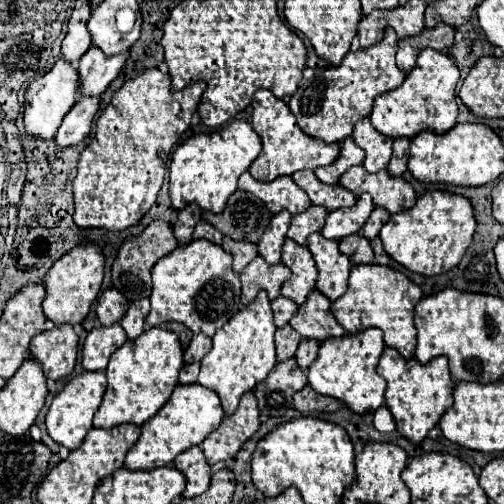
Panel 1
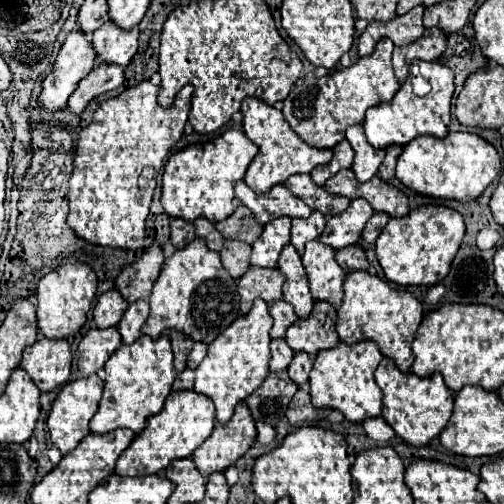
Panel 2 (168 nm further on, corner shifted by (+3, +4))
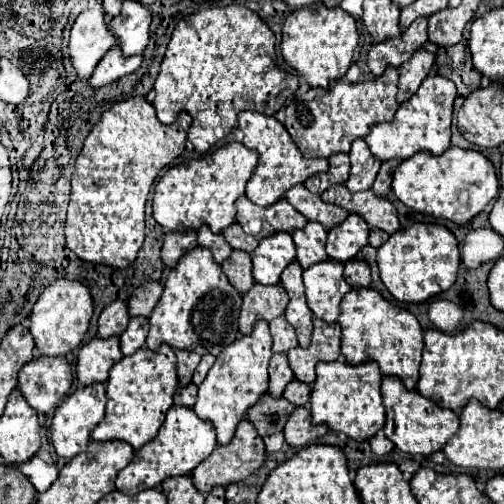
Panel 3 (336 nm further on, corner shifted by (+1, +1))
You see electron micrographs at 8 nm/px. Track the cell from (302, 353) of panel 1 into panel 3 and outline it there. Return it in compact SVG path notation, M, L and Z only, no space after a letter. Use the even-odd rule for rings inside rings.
M294 379L292 383L286 385L284 399L288 399L296 407L304 407L304 405L308 405L308 399L310 399L310 387L306 383L300 383Z

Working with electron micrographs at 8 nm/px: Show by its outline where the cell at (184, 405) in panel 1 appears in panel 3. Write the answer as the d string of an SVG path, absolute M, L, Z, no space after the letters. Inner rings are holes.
M170 407L166 421L162 423L158 435L136 451L134 459L118 473L116 489L126 495L136 495L146 489L156 489L166 477L190 475L204 457L208 457L216 447L216 433L208 427L206 421L198 419L196 413L188 407Z

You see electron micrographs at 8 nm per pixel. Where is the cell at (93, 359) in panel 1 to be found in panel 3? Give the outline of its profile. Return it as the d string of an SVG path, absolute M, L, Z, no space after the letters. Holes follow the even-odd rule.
M94 337L78 353L76 377L82 385L104 383L108 379L110 367L120 359L122 359L122 351L118 337L108 337L108 339Z

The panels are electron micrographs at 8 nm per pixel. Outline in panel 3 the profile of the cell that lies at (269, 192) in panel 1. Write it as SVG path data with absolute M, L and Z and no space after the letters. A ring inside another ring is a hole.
M242 195L236 201L236 209L236 223L240 223L240 227L258 241L278 231L292 233L294 229L302 229L308 223L304 215L296 213L294 207L284 199L280 199L272 207L258 207L246 195Z

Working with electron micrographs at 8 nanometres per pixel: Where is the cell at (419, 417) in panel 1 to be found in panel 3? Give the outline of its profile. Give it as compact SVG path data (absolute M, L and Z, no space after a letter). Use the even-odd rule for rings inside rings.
M396 377L382 379L382 397L386 407L386 425L382 431L398 451L410 455L432 455L458 431L458 417L454 411L438 407L436 401L422 397L418 391L408 391Z

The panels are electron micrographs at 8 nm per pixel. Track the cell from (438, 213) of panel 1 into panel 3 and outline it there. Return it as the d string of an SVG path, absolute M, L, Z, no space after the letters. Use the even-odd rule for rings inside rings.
M416 223L390 235L390 239L378 249L378 269L382 283L394 299L402 303L424 303L454 285L460 269L458 241L442 225Z

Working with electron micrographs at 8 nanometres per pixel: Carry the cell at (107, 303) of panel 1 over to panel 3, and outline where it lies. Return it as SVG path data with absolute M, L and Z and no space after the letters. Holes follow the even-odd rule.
M114 301L110 303L100 319L98 319L98 335L102 339L108 339L112 335L120 335L124 331L124 327L128 327L130 315L128 315L128 307L124 301Z

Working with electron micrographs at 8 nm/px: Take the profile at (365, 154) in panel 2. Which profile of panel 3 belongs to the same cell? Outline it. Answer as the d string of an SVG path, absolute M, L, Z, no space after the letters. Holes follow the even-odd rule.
M356 139L352 143L352 149L350 149L350 177L348 181L344 183L348 191L352 193L358 193L358 191L366 191L372 187L376 175L378 175L378 169L380 169L380 161L370 153L368 145L364 139Z

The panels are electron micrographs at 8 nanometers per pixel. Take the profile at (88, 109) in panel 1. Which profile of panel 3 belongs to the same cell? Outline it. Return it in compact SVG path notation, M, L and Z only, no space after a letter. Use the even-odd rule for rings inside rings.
M114 45L108 55L104 55L104 59L100 59L100 63L96 65L96 71L92 73L92 79L90 79L90 85L92 87L102 87L102 85L108 85L108 83L114 83L118 81L120 77L136 71L142 63L142 55L132 55L132 57L126 57L122 51L120 51L120 45Z

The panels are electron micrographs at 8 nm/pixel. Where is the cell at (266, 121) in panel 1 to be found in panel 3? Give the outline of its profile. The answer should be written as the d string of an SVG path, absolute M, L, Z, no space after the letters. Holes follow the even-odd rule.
M244 111L238 115L238 127L244 131L242 143L250 149L256 149L260 155L258 167L246 185L246 197L260 207L270 207L272 203L282 199L286 191L292 189L294 185L304 183L308 177L316 173L328 171L328 159L304 159L298 147L292 143L284 125L278 123L274 117L268 117L256 111Z

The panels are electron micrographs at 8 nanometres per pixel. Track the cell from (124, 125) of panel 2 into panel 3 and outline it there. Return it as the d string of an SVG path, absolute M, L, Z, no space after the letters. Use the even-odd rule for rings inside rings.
M132 97L114 103L108 111L104 111L102 119L88 133L72 175L72 193L66 215L66 247L72 253L76 253L86 263L108 265L114 269L126 269L136 259L136 253L144 243L146 197L152 185L158 181L162 169L182 155L190 123L192 117L180 113L172 125L162 125L156 119L154 107L144 97Z

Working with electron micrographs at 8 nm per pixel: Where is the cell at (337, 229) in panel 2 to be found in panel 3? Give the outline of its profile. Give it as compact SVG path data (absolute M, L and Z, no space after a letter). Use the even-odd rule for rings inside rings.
M348 215L344 223L328 231L328 241L326 241L328 257L340 263L356 259L360 249L368 243L368 233L370 229L362 217Z

